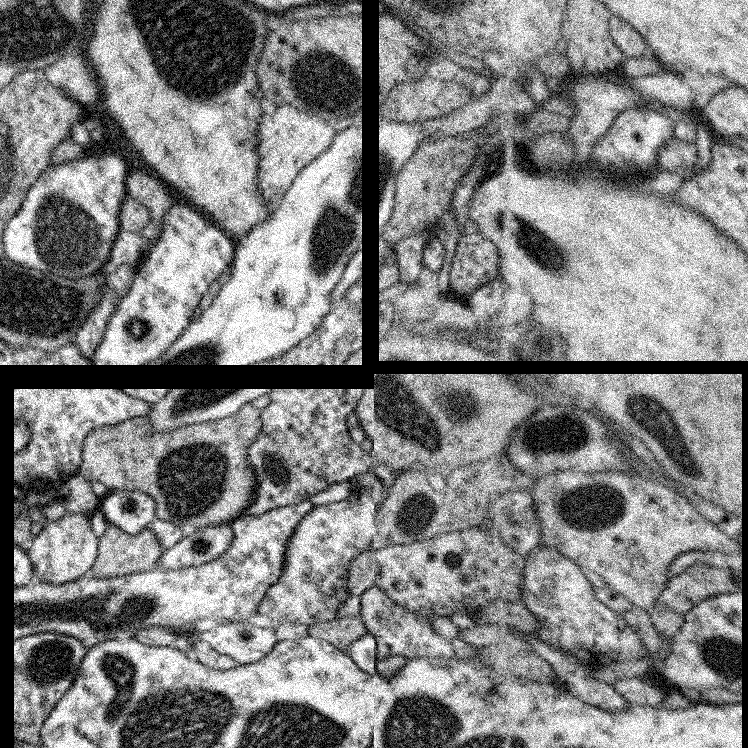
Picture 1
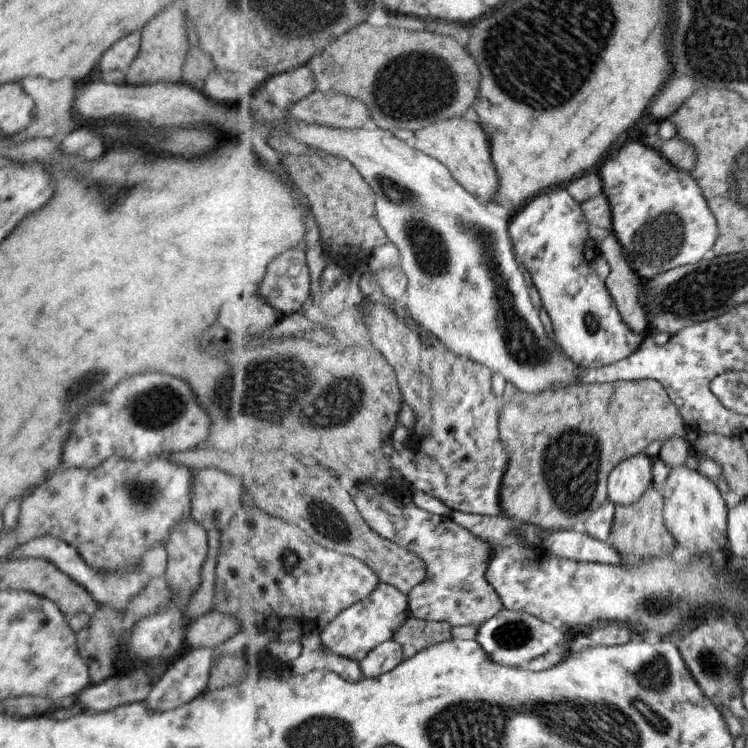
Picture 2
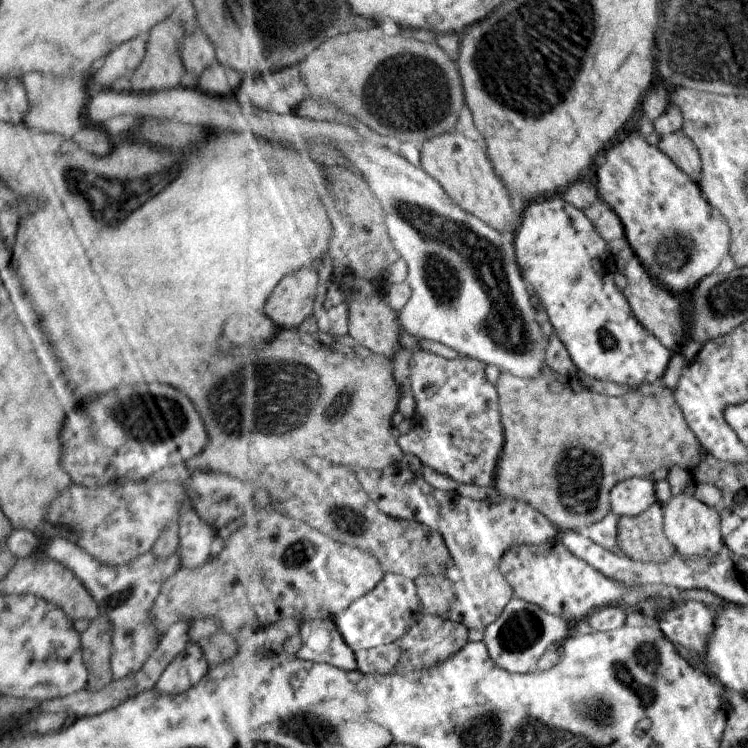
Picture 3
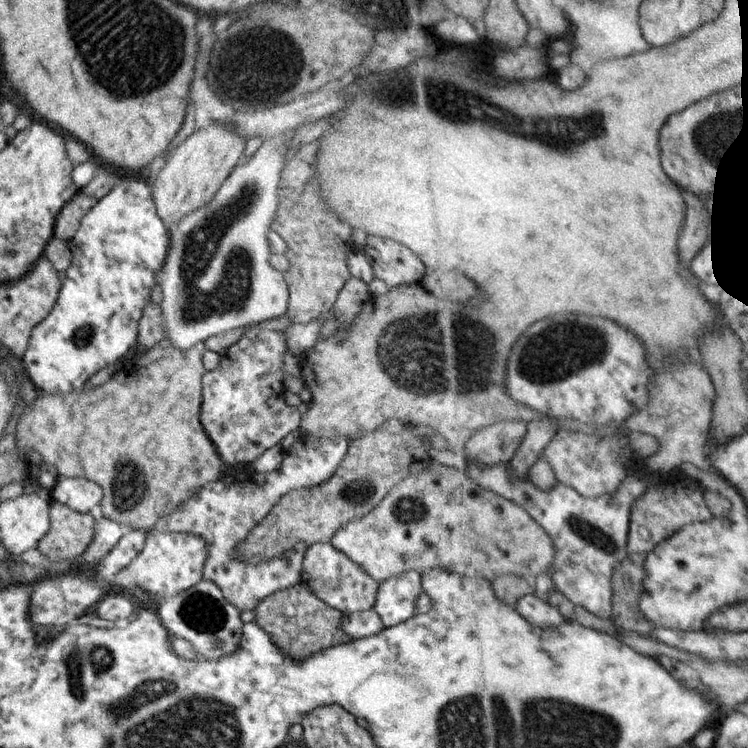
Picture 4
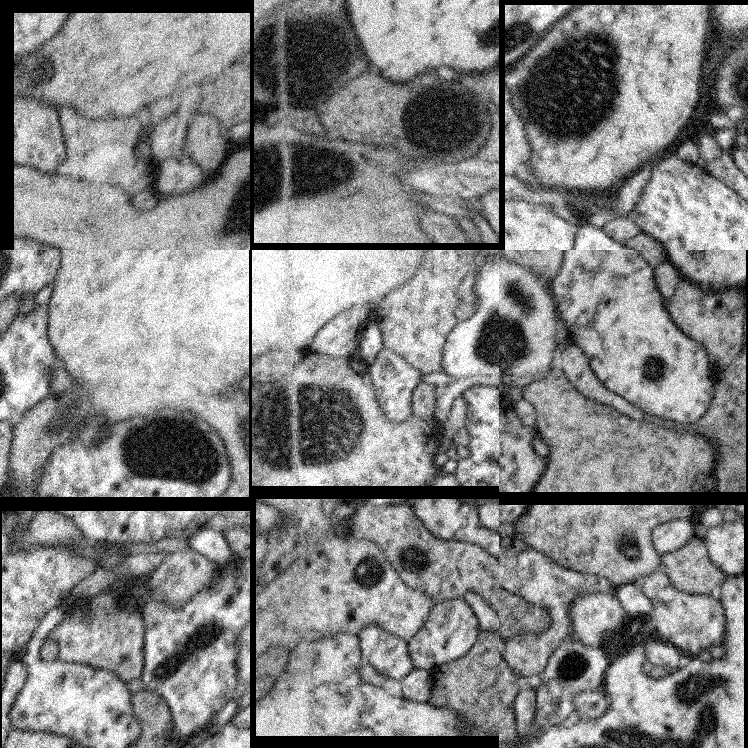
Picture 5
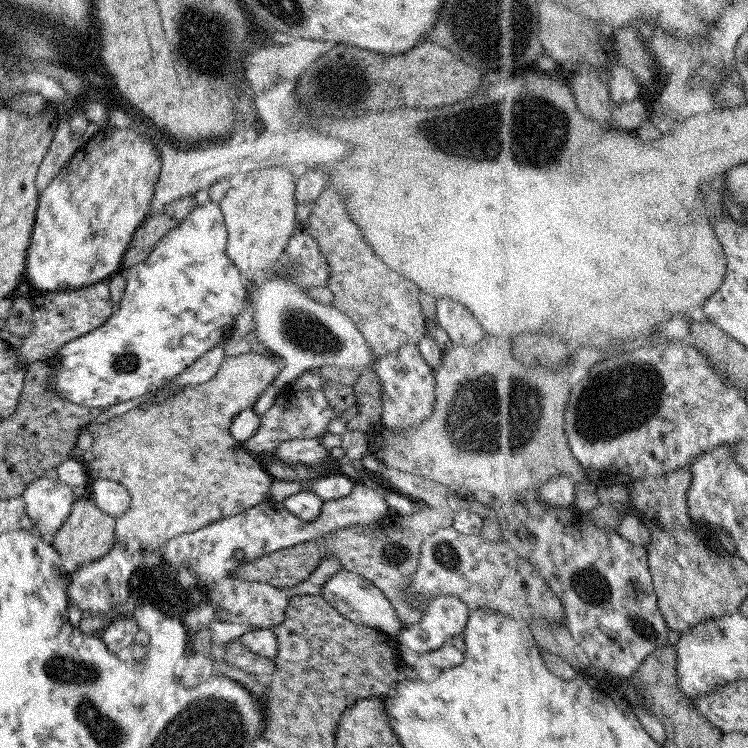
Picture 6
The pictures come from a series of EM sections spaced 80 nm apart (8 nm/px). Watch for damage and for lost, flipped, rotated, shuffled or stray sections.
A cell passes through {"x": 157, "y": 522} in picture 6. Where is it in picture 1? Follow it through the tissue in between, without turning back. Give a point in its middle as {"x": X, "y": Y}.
{"x": 199, "y": 475}

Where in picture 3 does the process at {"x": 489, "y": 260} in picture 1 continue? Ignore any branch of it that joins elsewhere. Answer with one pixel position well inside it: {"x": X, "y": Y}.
{"x": 292, "y": 302}

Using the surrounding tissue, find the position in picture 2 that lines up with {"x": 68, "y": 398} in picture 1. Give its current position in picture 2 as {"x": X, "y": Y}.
{"x": 677, "y": 358}

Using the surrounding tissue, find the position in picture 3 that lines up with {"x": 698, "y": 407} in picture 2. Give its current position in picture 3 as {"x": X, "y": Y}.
{"x": 713, "y": 438}

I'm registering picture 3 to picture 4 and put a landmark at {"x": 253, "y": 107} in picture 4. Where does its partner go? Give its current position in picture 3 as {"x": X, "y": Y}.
{"x": 416, "y": 134}

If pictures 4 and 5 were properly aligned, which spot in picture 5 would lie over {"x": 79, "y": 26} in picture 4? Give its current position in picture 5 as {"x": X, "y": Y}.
{"x": 615, "y": 69}

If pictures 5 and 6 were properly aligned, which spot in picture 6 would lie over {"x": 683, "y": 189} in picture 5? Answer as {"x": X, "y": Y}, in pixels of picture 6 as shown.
{"x": 112, "y": 165}

